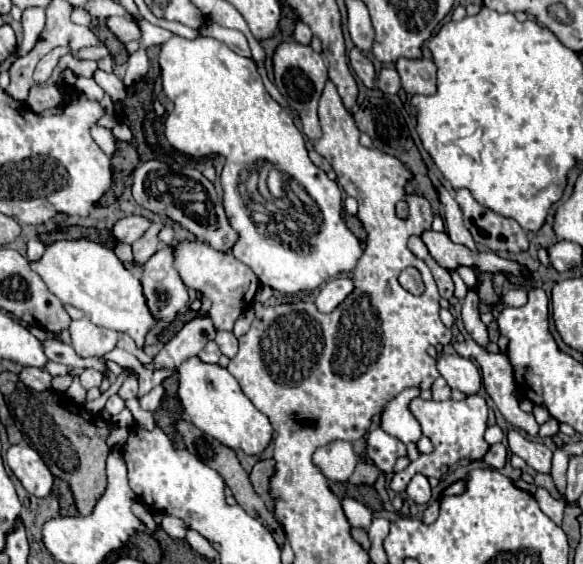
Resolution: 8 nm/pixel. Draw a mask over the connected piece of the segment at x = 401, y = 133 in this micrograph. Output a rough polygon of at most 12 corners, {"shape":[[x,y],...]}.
{"shape":[[384,94],[352,110],[374,148],[398,158],[412,172],[408,194],[422,196],[438,214],[428,178],[404,118]]}

